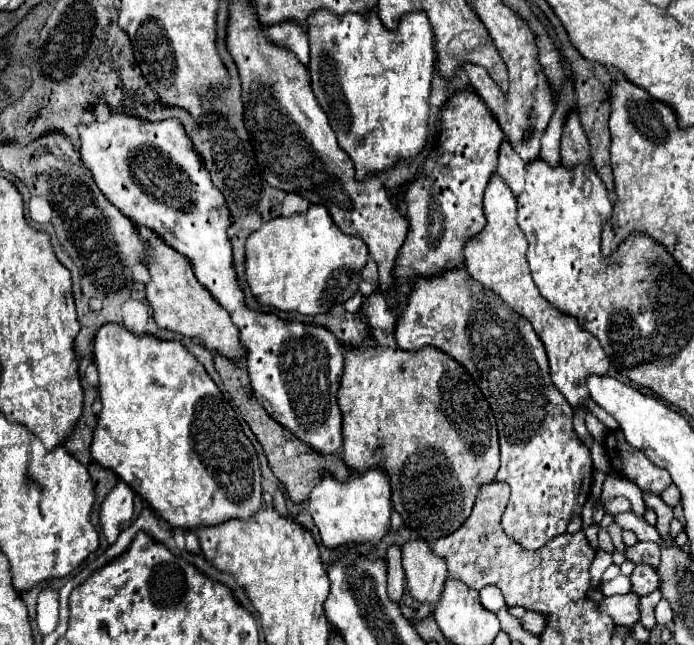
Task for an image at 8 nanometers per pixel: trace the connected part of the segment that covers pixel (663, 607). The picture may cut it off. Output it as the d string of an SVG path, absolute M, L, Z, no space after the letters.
M661 598L661 602L655 606L655 618L657 618L657 624L671 622L671 608L669 608L667 600Z

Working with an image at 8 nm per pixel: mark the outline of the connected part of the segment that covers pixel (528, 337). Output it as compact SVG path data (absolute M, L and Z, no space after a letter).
M465 266L445 270L441 276L419 276L409 286L409 294L403 300L397 300L397 304L391 304L393 312L397 314L397 346L401 350L435 346L469 370L475 384L487 398L499 428L501 468L497 472L497 480L511 486L511 498L505 508L501 526L527 550L545 546L553 536L565 532L569 520L575 514L581 514L581 506L589 496L591 466L587 446L573 430L573 408L551 382L543 342L527 318L511 310L497 292L487 290L477 280L473 280Z

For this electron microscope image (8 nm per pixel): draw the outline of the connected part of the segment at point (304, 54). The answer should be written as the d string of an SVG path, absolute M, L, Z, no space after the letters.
M281 20L277 24L269 24L265 30L271 42L287 46L303 64L309 62L309 44L305 40L305 32L297 22Z

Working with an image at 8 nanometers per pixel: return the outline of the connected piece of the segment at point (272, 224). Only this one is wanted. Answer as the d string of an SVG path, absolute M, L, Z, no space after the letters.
M311 204L307 212L293 216L277 216L273 220L263 222L263 226L247 238L245 258L247 258L245 266L247 282L259 304L275 306L277 310L283 312L299 312L315 316L329 312L335 304L343 304L349 296L353 296L359 290L361 272L369 260L369 252L361 238L349 236L337 228L325 206Z

